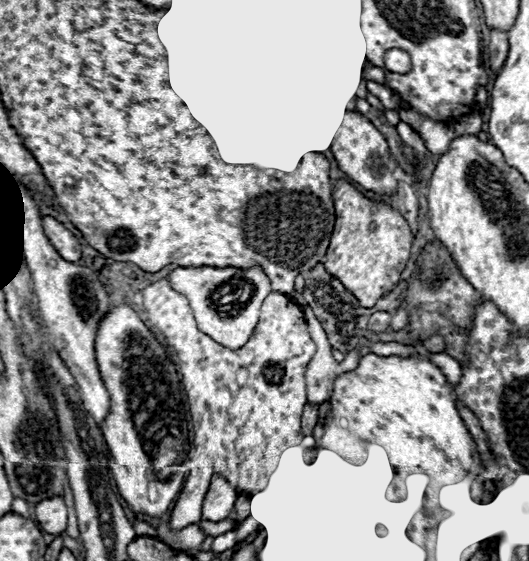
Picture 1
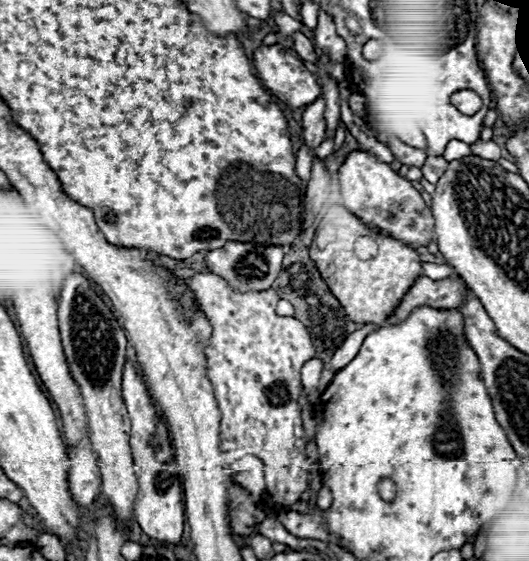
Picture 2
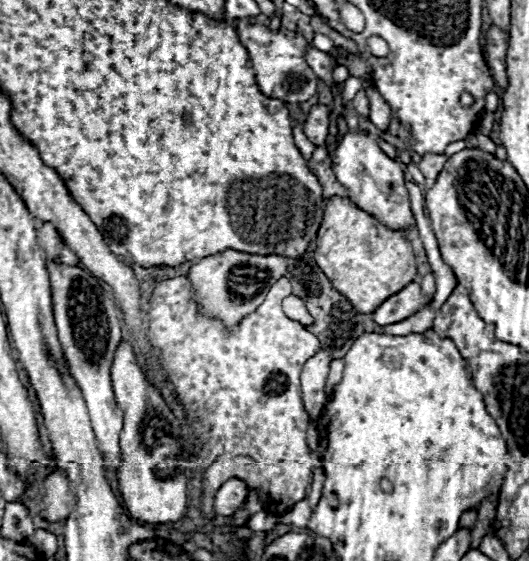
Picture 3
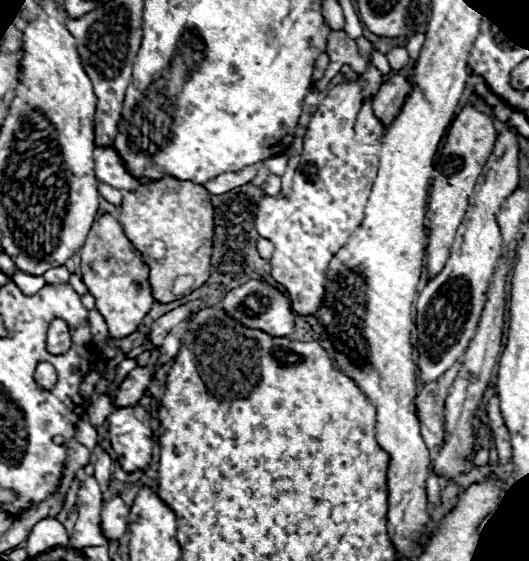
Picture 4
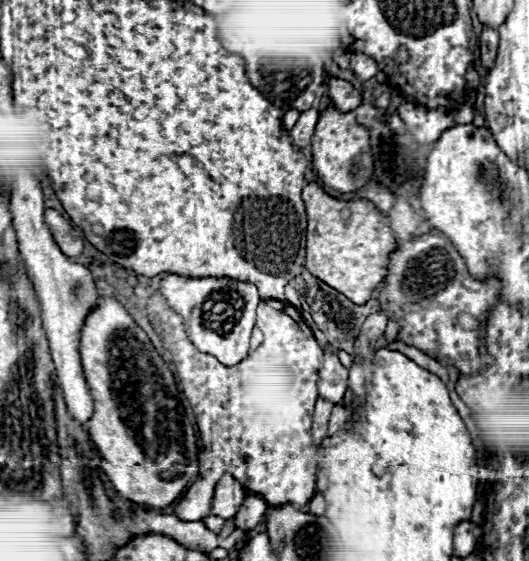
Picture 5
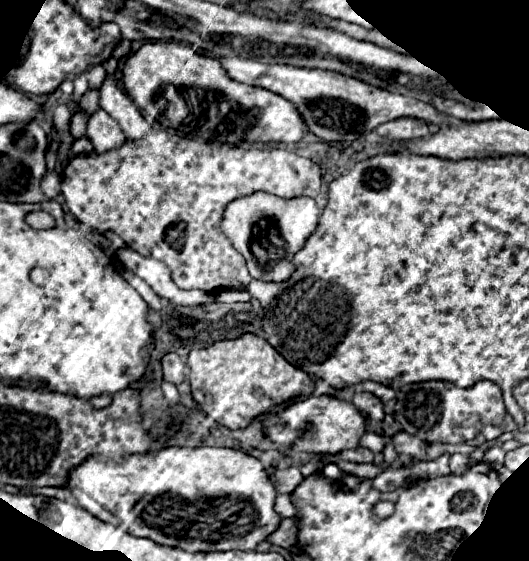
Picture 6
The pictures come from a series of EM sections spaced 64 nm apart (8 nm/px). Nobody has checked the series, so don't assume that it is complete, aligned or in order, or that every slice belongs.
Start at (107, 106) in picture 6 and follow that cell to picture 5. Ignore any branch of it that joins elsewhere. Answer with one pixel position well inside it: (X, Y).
(195, 506)

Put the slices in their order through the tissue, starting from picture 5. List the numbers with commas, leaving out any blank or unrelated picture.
5, 1, 6, 3, 2, 4

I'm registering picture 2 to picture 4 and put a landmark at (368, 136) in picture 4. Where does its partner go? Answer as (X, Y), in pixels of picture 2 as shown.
(249, 464)

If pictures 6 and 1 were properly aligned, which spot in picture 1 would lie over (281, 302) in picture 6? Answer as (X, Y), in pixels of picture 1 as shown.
(285, 253)

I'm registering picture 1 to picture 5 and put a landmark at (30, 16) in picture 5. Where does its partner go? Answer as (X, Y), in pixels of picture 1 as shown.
(13, 12)

